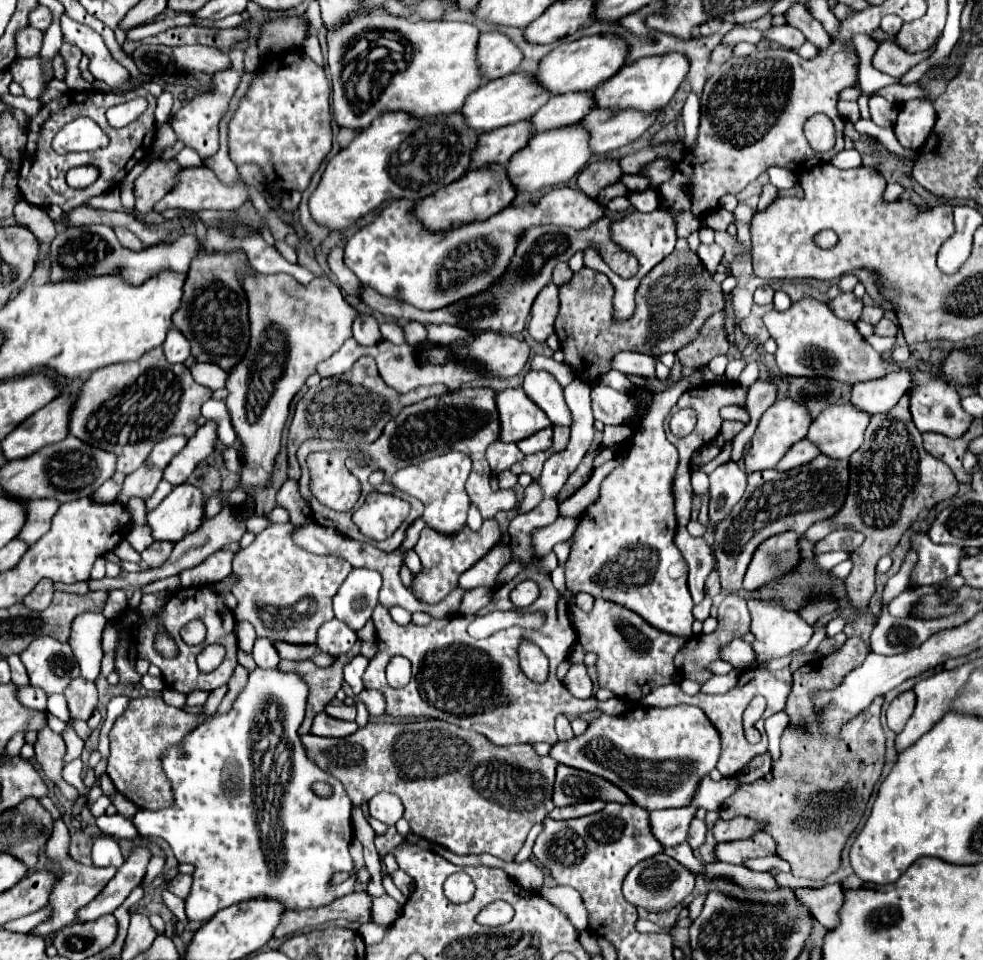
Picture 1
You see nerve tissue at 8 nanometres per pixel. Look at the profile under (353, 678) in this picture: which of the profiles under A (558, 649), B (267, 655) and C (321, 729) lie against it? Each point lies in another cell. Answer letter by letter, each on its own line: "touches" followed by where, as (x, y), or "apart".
A: touches (363, 675)
B: apart
C: apart

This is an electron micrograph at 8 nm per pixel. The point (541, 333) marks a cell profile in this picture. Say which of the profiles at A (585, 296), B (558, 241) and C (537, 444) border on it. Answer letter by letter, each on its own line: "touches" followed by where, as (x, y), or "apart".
A: touches (558, 307)
B: touches (533, 302)
C: apart

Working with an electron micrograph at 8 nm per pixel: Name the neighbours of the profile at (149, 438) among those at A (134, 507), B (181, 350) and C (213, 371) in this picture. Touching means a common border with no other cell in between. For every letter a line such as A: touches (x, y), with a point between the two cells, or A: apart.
A: apart
B: touches (167, 359)
C: touches (198, 382)

